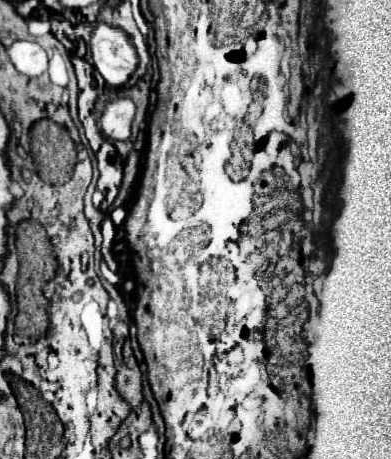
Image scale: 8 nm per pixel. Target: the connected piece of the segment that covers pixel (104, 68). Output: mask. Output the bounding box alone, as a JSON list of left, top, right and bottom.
[90,21,140,89]

